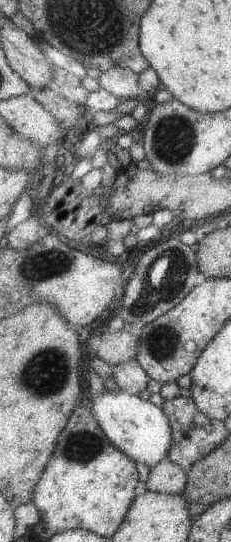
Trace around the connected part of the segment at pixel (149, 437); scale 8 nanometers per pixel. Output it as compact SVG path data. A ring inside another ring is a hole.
M120 389L120 392L104 392L102 396L92 396L90 410L98 419L106 436L136 462L150 468L164 461L173 446L173 428L170 418L160 406ZM96 398L96 400L94 400Z

